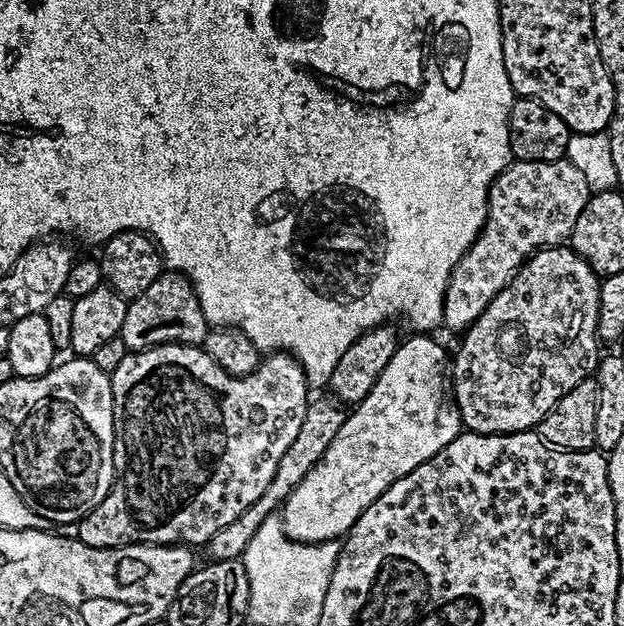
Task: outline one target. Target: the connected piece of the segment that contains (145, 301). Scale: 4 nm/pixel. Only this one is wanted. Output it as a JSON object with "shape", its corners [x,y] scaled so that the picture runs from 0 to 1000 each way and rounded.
{"shape":[[[268,431],[255,439],[250,449],[244,449],[244,455],[231,462],[231,468],[204,482],[192,538],[204,562],[213,564],[264,548],[324,551],[330,546],[332,534],[333,518],[321,494],[321,481],[314,474],[311,457],[295,439]]]}

